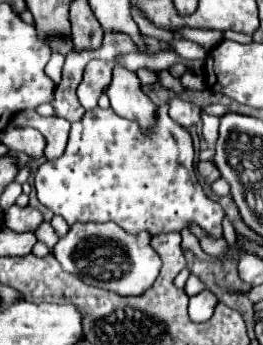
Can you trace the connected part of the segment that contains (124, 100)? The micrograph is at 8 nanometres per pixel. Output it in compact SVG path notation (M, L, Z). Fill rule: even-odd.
M115 57L113 63L113 77L105 91L113 111L137 121L141 129L149 129L155 119L155 103L141 91L139 77L121 65L121 57Z

